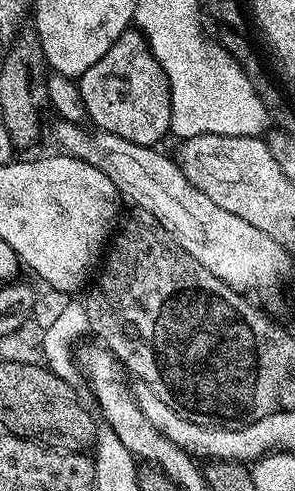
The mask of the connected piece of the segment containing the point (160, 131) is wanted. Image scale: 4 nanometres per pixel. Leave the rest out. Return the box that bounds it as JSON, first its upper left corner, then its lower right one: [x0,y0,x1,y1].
[77,28,171,147]

